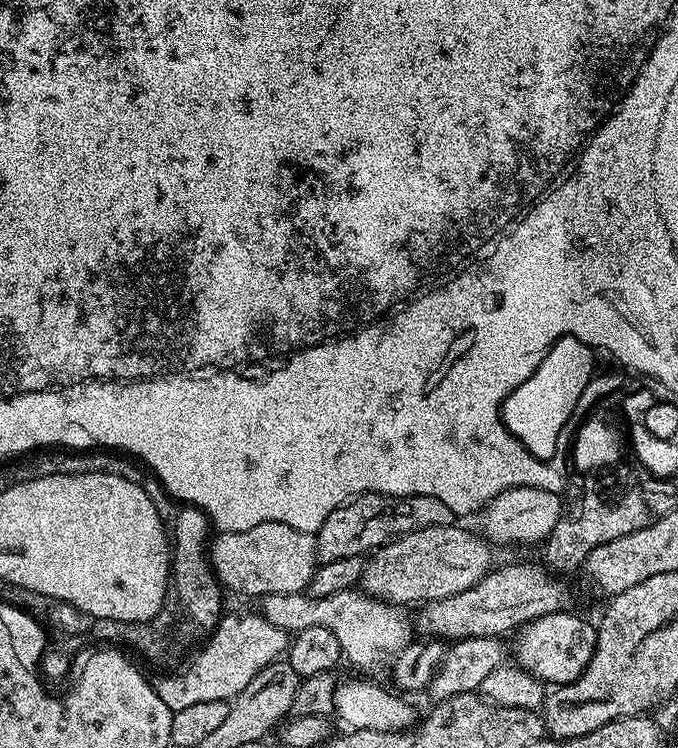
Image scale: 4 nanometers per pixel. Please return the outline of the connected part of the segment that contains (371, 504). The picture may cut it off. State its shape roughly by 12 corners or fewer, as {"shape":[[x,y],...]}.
{"shape":[[365,492],[315,532],[316,558],[364,556],[426,526],[453,523],[429,496]]}

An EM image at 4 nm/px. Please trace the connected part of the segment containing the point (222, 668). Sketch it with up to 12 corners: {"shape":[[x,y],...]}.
{"shape":[[221,615],[200,653],[155,677],[172,713],[235,701],[289,633]]}

